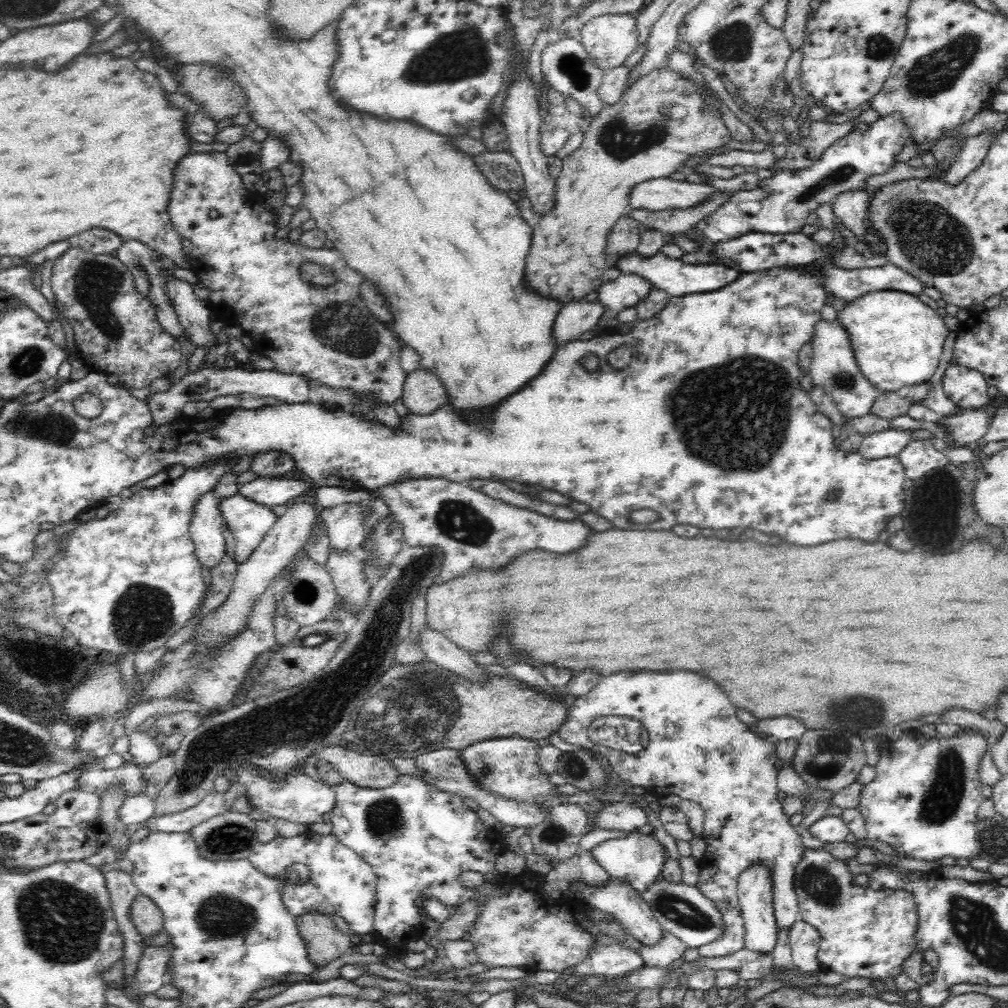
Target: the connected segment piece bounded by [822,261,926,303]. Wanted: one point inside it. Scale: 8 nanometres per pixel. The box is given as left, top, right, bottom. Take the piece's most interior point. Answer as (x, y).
(847, 284)

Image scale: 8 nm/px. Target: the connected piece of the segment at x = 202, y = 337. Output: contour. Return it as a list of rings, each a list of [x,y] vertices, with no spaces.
[[[169,274],[164,276],[165,292],[169,298],[169,302],[175,308],[182,328],[185,330],[186,335],[190,337],[190,341],[197,346],[209,346],[212,348],[216,345],[216,336],[210,332],[210,317],[213,316],[211,307],[208,301],[203,301],[194,294],[193,284],[189,284],[184,280],[175,278]]]

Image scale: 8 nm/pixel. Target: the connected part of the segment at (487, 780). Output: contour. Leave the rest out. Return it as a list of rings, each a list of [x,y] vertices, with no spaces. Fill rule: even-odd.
[[[510,736],[508,738],[494,738],[476,742],[459,752],[462,763],[474,782],[502,799],[514,800],[528,804],[543,804],[545,801],[558,797],[560,794],[549,779],[542,773],[539,762],[541,746],[538,741],[528,738]]]

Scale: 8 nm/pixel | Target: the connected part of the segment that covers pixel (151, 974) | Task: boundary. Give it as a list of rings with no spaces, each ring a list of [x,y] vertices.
[[[170,945],[146,946],[138,970],[127,990],[134,999],[136,994],[154,994],[166,982],[167,963],[170,961]]]

